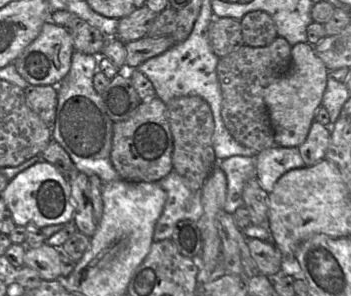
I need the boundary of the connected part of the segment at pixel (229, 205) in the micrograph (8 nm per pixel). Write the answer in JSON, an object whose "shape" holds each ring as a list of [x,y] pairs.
{"shape":[[[232,156],[218,161],[218,166],[227,178],[227,194],[224,210],[234,214],[239,207],[244,207],[243,190],[246,182],[256,178],[256,156]]]}

